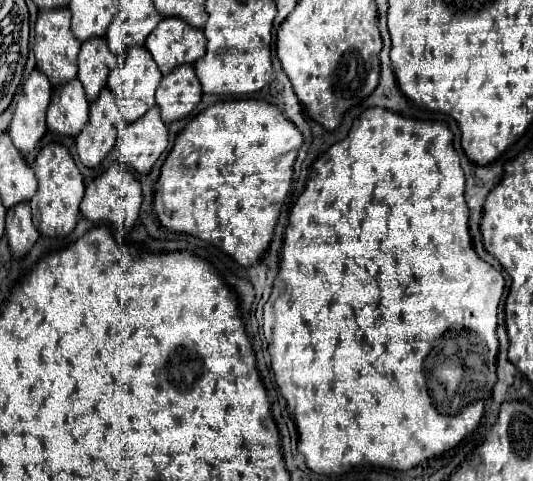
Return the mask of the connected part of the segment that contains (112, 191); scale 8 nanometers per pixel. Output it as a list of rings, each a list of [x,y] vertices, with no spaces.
[[[115,161],[109,165],[105,173],[101,173],[87,185],[85,197],[81,201],[81,215],[89,221],[109,221],[109,224],[118,230],[131,231],[139,219],[141,201],[143,201],[141,183],[129,171],[125,171],[121,163]]]

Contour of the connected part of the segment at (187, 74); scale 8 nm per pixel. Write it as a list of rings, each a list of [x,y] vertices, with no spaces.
[[[193,65],[177,67],[165,75],[157,87],[157,105],[161,109],[161,119],[169,125],[173,121],[185,119],[201,101],[201,83],[193,71]]]

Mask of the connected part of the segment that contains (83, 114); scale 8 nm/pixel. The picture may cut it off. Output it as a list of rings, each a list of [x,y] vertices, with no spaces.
[[[73,79],[53,89],[53,99],[47,111],[47,127],[53,133],[77,137],[89,119],[89,103],[79,79]]]

